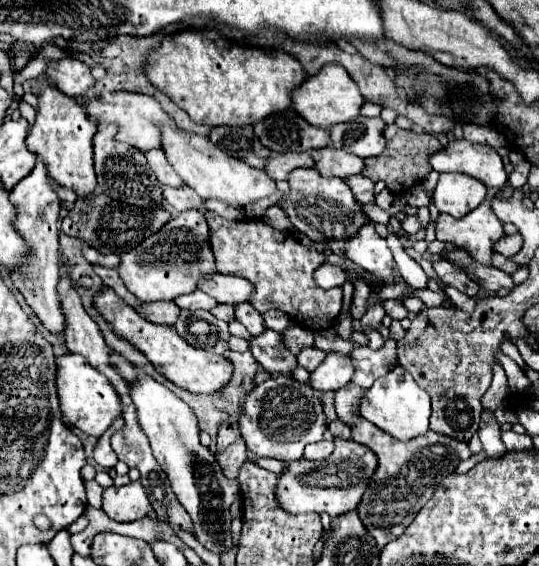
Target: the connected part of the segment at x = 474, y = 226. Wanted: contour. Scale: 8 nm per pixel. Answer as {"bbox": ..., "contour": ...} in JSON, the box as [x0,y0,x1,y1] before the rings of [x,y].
{"bbox":[437,188,503,266],"contour":[[[488,188],[485,201],[463,219],[439,215],[437,239],[463,247],[477,263],[493,266],[493,245],[503,237],[503,223],[495,217],[491,201],[500,191],[502,190]]]}

